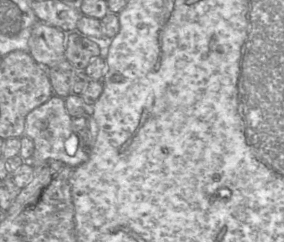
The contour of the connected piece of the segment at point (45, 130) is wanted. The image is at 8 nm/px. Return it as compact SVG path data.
M52 95L48 101L34 108L28 113L25 120L24 136L34 142L34 152L30 159L33 165L39 165L47 160L58 160L66 166L75 168L89 158L89 149L83 139L72 127L72 117L68 114L65 99Z

